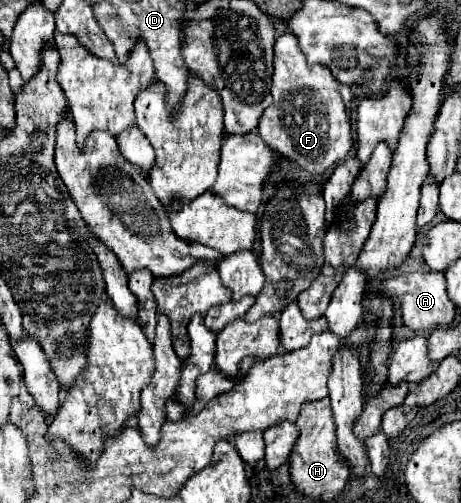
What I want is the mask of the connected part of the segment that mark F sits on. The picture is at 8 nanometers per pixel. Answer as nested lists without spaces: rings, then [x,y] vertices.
[[[285,31],[275,41],[273,105],[259,121],[259,135],[277,153],[285,155],[311,175],[319,177],[339,165],[353,147],[351,137],[351,89],[339,83],[321,63],[307,63],[293,33]]]

